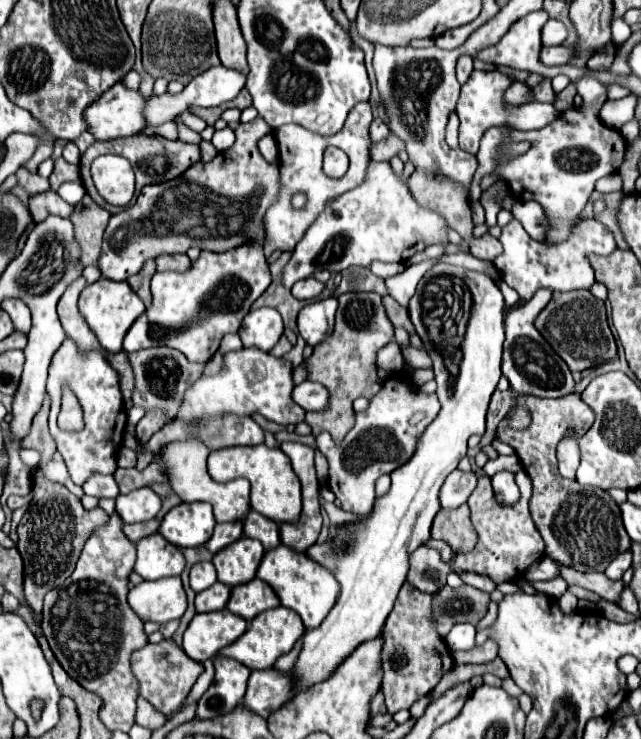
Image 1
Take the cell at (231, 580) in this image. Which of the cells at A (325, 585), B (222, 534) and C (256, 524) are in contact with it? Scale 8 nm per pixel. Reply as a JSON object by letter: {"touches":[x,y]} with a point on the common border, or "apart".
{"A":{"touches":[259,564]},"B":{"touches":[227,545]},"C":{"touches":[257,540]}}

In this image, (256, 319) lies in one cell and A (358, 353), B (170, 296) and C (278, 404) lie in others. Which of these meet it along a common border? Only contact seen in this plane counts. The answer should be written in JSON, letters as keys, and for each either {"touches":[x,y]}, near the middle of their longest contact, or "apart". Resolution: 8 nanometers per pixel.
{"A":"apart","B":{"touches":[243,319]},"C":{"touches":[257,348]}}

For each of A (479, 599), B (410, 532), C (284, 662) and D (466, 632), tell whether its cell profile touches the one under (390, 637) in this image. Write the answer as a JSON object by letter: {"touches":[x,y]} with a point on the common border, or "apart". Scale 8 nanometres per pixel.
{"A":{"touches":[435,617]},"B":{"touches":[392,608]},"C":"apart","D":{"touches":[447,644]}}

